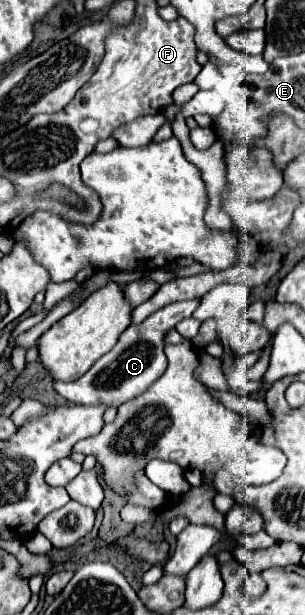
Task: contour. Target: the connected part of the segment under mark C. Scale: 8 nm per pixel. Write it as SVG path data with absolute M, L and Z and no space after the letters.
M199 299L169 303L163 309L155 311L155 315L147 317L141 325L129 325L121 333L117 345L109 353L105 353L83 377L69 383L55 381L53 383L55 393L59 393L61 397L65 397L69 403L75 403L75 405L105 403L113 407L119 407L121 403L141 395L159 375L163 375L167 367L167 357L163 353L167 331L171 331L179 321L191 317L197 305L199 305Z

